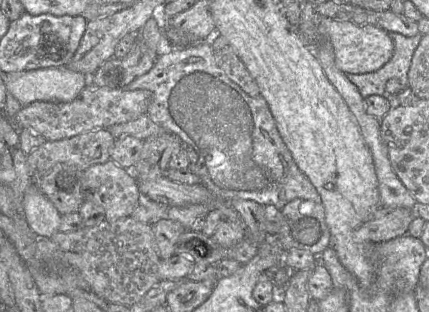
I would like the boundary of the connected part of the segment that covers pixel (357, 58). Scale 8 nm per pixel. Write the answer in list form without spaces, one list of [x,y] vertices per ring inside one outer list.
[[[319,17],[315,27],[314,39],[304,34],[305,42],[317,46],[326,40],[332,47],[335,64],[345,74],[364,74],[374,72],[384,66],[393,56],[394,43],[389,32],[372,25],[358,25],[351,22],[336,21],[328,17]]]

